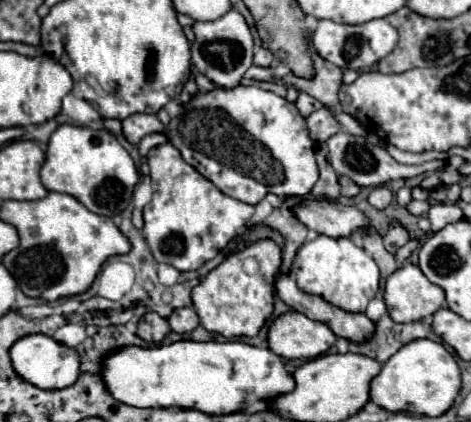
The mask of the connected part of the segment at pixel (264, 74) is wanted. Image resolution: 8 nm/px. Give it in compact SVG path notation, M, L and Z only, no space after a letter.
M251 65L251 67L245 71L245 77L247 77L247 79L253 79L253 81L273 81L271 69L255 69L255 65Z

